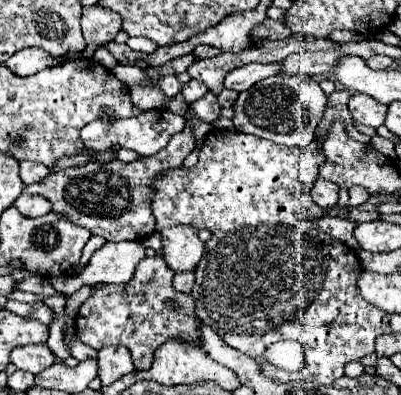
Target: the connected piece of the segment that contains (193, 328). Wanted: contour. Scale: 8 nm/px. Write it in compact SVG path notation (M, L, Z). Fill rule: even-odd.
M143 258L139 262L131 282L127 284L97 284L97 290L87 298L77 312L75 332L81 342L101 350L111 344L123 344L129 348L135 370L149 370L153 362L153 352L169 338L181 336L185 340L199 342L197 316L191 294L177 294L171 286L173 270L165 264L163 258ZM169 296L179 296L179 310L169 310L165 300Z

